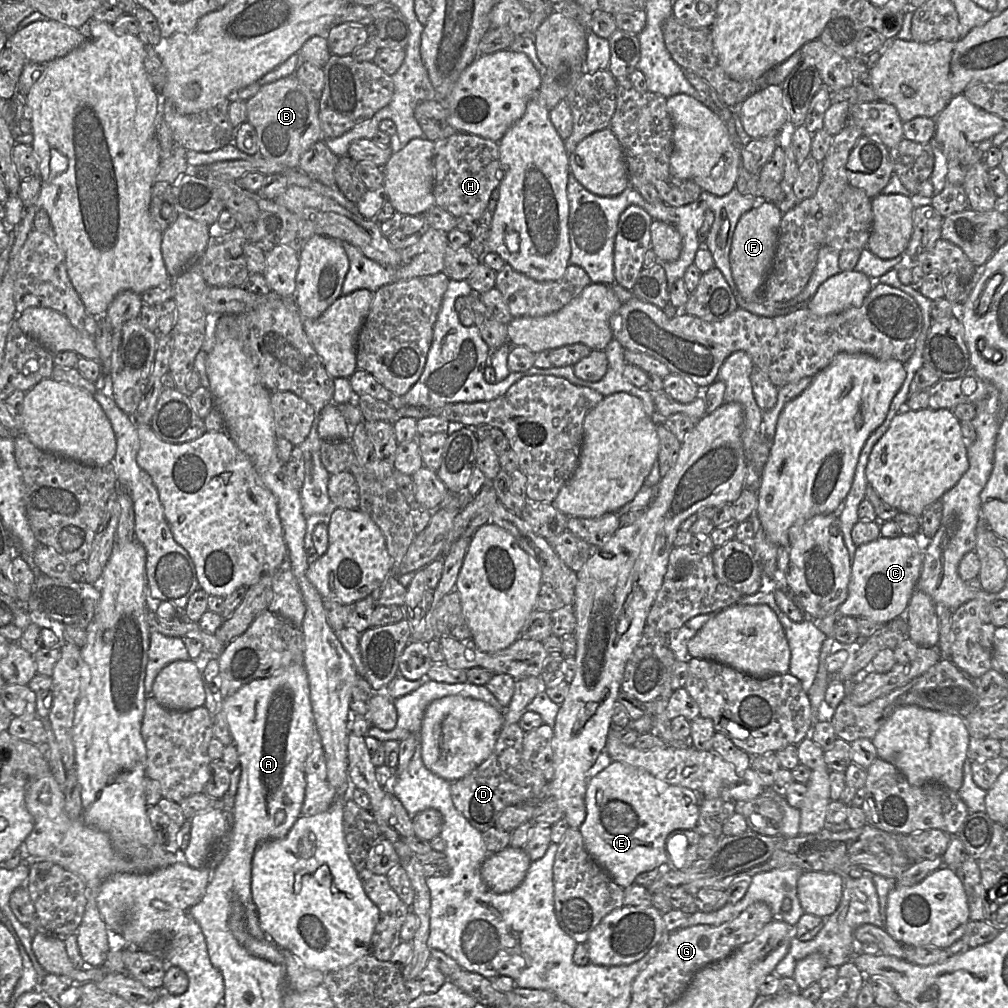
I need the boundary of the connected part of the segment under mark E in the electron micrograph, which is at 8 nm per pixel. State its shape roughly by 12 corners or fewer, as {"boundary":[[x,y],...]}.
{"boundary":[[612,761],[590,777],[585,848],[623,889],[666,867],[701,797]]}

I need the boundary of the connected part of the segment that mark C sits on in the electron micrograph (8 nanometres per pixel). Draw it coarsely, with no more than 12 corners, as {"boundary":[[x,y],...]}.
{"boundary":[[913,535],[857,546],[848,596],[816,622],[827,636],[809,689],[812,726],[831,683],[835,622],[886,624],[917,588],[924,550]]}

